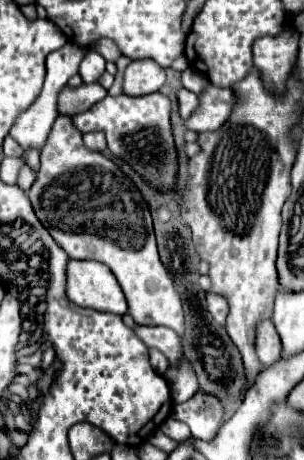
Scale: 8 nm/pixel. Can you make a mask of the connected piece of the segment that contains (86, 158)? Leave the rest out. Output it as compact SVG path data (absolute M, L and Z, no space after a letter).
M63 115L55 119L49 137L41 149L41 167L37 179L27 195L35 209L37 219L43 223L43 227L51 233L51 237L61 245L61 249L71 259L93 259L105 263L113 271L127 297L129 315L139 325L165 325L177 331L179 335L183 333L181 299L175 291L171 275L159 261L151 213L141 191L135 187L135 183L129 177L123 175L121 167L113 159L85 147L83 135L73 127L73 119L65 119Z

